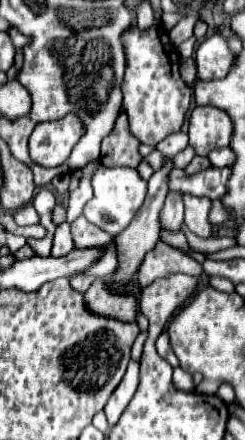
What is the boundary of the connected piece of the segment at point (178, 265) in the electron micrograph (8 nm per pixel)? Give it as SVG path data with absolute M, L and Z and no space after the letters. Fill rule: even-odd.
M159 242L143 260L139 274L137 274L137 284L139 288L145 288L153 284L159 278L167 278L171 274L189 274L199 278L203 274L203 268L199 262L195 262L191 256L183 254L181 250L175 250L167 246L165 242Z

